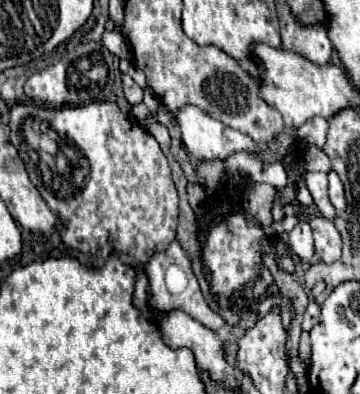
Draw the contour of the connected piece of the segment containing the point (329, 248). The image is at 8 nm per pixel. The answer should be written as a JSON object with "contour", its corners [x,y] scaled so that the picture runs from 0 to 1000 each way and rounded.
{"contour":[[[875,548],[864,558],[864,579],[869,579],[875,635],[892,650],[892,660],[908,670],[936,665],[947,655],[947,599],[931,569],[897,548]]]}

